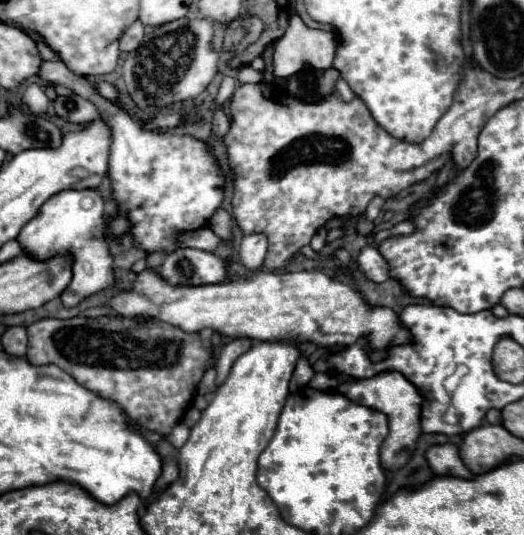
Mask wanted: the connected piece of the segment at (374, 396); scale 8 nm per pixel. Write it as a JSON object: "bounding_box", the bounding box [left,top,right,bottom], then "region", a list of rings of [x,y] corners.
{"bounding_box":[339,370,423,470],"region":[[[391,370],[391,372],[379,372],[371,378],[343,382],[339,386],[339,392],[357,404],[363,404],[363,406],[369,406],[369,408],[375,408],[375,410],[387,414],[389,434],[381,446],[381,466],[389,468],[389,470],[405,466],[407,460],[411,458],[415,444],[417,444],[417,438],[421,434],[419,414],[421,414],[421,400],[423,398],[421,398],[419,390],[415,388],[415,384],[407,382],[407,378],[403,378],[403,374],[399,374],[397,370]]]}

